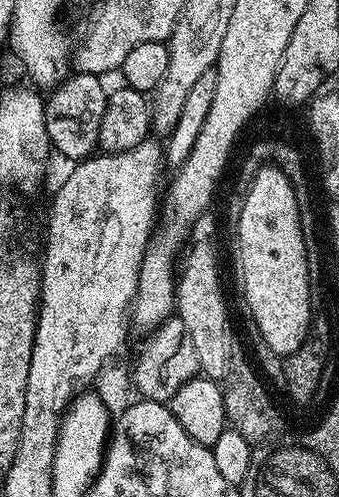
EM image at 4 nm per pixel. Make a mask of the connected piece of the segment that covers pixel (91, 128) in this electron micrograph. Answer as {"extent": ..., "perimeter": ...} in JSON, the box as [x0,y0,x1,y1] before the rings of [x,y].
{"extent":[45,73,108,164],"perimeter":[[[72,73],[46,95],[45,132],[49,136],[54,153],[64,154],[68,163],[74,164],[92,157],[96,153],[101,132],[101,116],[105,116],[108,87],[103,87],[104,79],[98,74]]]}

